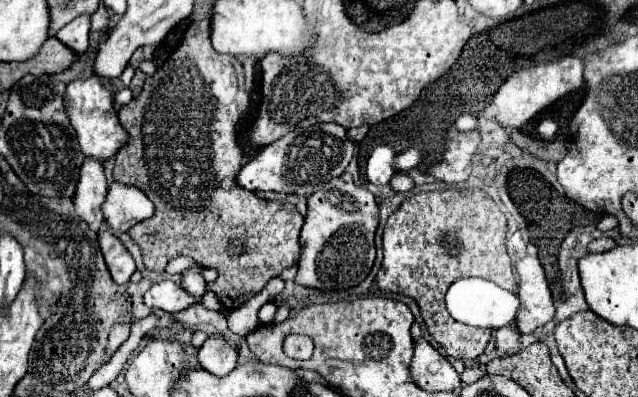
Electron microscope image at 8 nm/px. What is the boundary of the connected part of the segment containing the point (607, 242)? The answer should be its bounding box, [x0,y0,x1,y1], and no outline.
[589,236,615,252]

